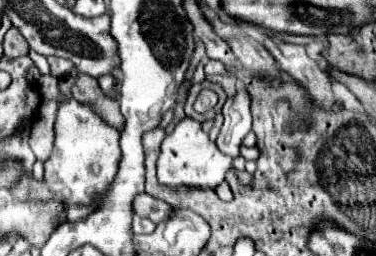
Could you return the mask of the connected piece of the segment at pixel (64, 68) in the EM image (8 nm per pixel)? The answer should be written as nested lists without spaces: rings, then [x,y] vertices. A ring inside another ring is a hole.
[[[51,56],[51,75],[56,78],[60,78],[65,74],[65,72],[69,72],[73,68],[73,62],[71,60],[65,60],[65,58]]]

